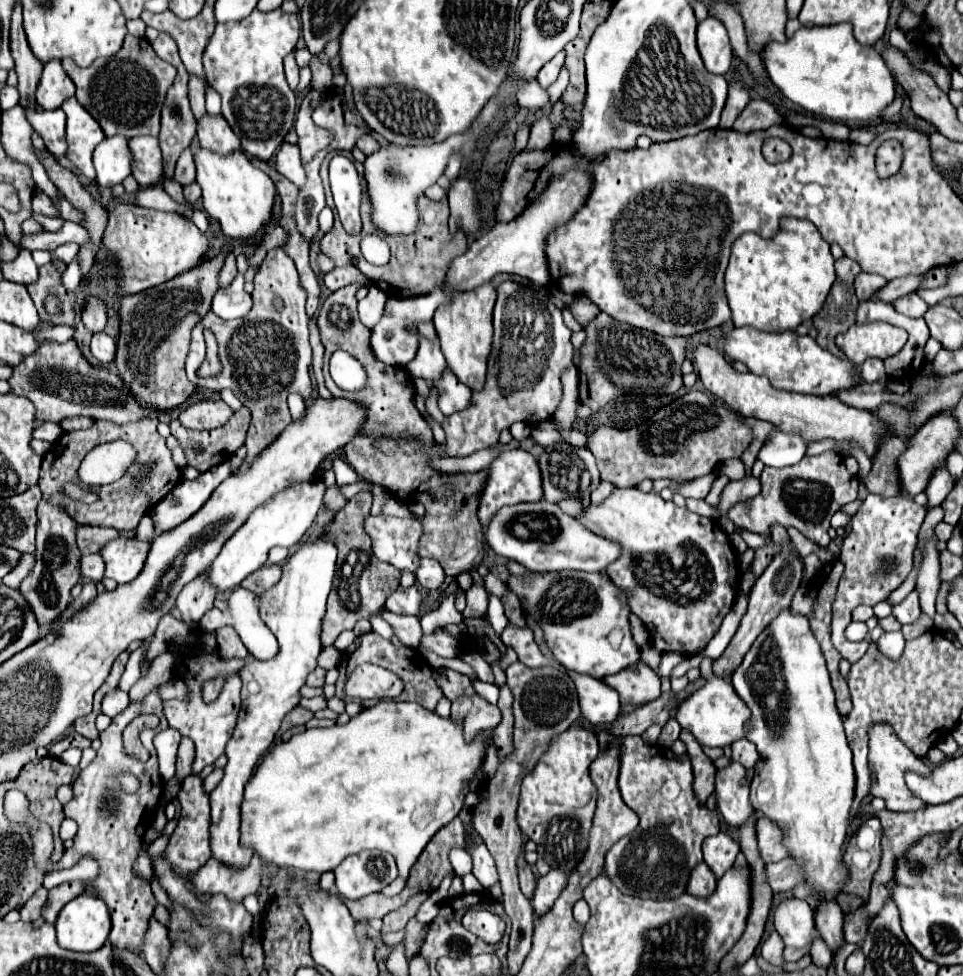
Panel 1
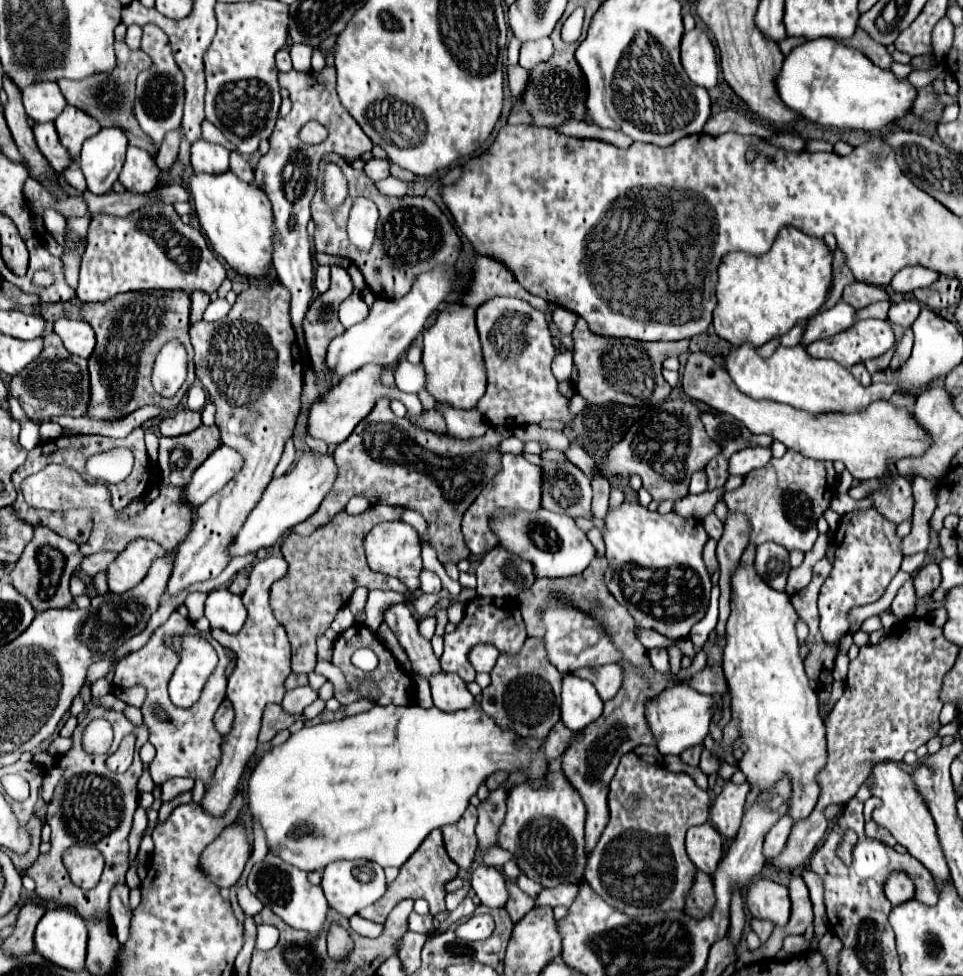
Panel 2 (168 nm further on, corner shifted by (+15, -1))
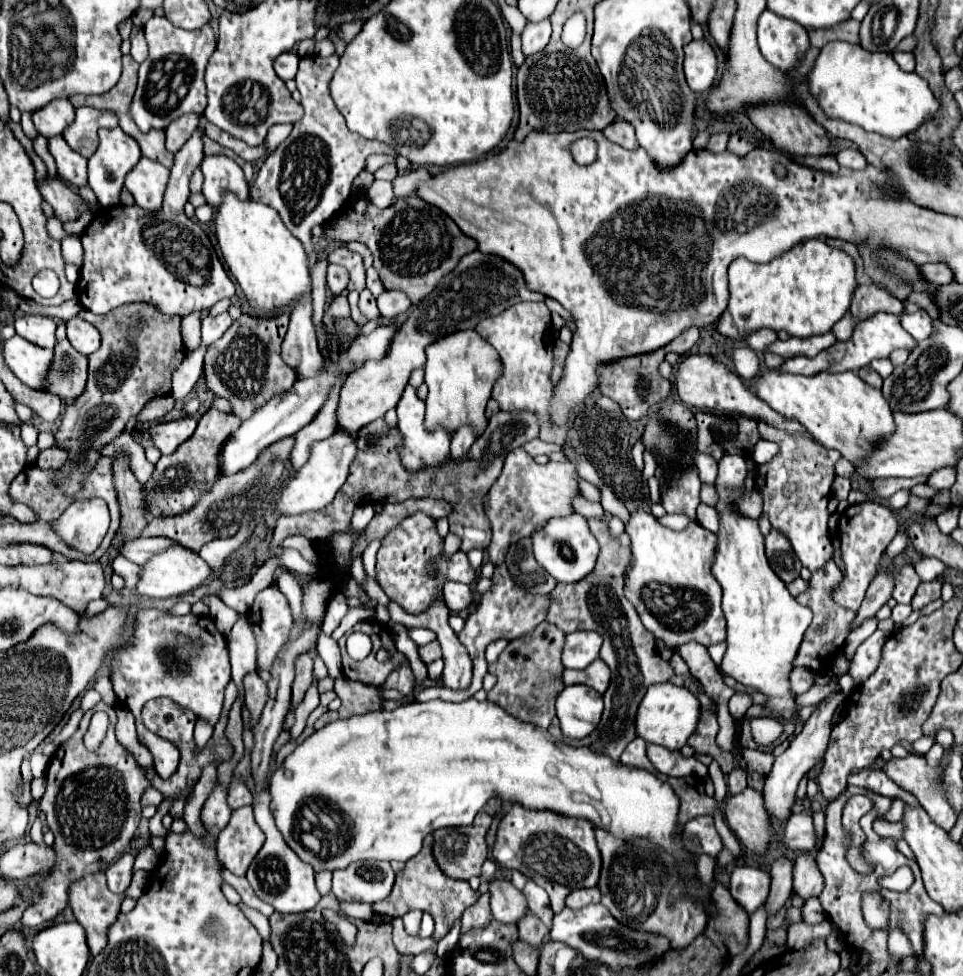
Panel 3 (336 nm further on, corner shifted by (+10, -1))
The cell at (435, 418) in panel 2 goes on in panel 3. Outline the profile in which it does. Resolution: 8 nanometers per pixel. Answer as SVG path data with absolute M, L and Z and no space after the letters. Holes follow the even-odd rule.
M411 385L405 387L403 397L397 403L397 417L399 417L397 429L399 429L401 439L403 439L401 441L401 447L397 447L397 453L399 453L399 459L401 459L403 467L409 473L417 473L417 471L427 471L427 469L433 469L433 467L441 467L441 463L445 463L445 459L449 455L449 441L451 441L451 437L443 429L437 429L433 433L427 433L425 431L425 427L423 427L423 417L425 417L423 401L417 397L417 393L415 393L415 389Z

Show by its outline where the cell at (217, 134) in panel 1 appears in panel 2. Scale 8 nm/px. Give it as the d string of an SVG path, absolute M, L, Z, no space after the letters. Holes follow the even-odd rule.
M200 139L192 143L192 167L194 171L204 173L222 173L228 171L228 155L230 151L224 145L208 143L206 139Z

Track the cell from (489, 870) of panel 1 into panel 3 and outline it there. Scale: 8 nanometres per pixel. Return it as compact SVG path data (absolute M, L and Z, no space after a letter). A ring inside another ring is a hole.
M493 879L491 891L491 911L499 923L517 923L527 913L525 895L511 885L507 879Z

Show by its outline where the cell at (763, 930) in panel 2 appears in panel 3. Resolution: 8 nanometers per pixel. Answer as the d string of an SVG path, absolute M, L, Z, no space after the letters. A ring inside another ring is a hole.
M779 857L771 865L771 893L767 899L767 915L773 917L777 911L787 903L791 897L791 887L793 887L793 861L789 857Z

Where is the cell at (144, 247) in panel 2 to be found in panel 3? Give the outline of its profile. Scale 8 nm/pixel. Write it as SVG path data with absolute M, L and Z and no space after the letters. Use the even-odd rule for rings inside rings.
M199 127L185 147L175 153L175 165L159 211L151 213L137 205L117 205L101 209L89 223L81 235L85 263L77 281L77 299L85 309L109 313L123 303L141 301L165 315L187 317L235 295L235 285L219 263L207 233L183 213L183 205L189 199L189 179L203 161L201 135L203 129Z

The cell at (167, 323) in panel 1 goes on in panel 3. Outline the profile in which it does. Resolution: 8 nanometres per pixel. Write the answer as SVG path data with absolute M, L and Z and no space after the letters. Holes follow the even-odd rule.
M127 303L107 315L81 309L79 317L99 329L101 347L87 357L91 363L89 383L79 399L67 407L61 427L55 433L57 447L67 451L67 461L57 469L55 485L69 497L83 489L89 471L101 457L101 447L121 435L127 421L137 415L149 399L171 391L171 373L185 357L179 329L181 319L161 315L147 303Z

